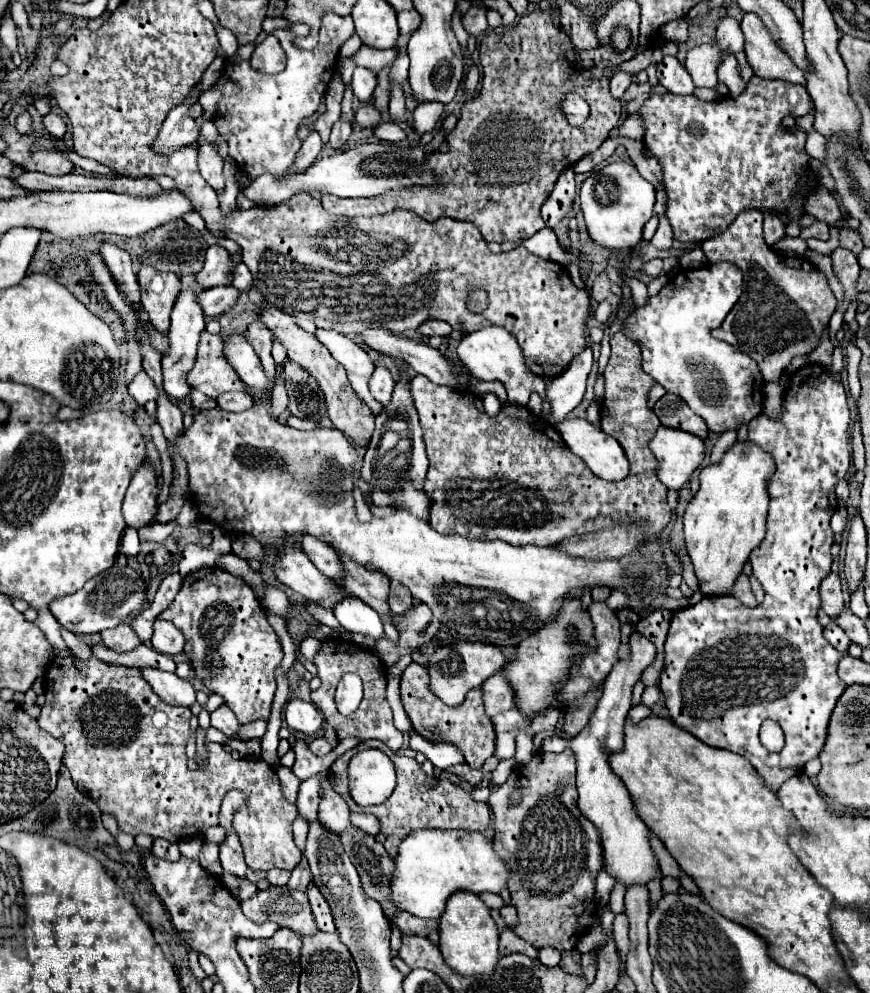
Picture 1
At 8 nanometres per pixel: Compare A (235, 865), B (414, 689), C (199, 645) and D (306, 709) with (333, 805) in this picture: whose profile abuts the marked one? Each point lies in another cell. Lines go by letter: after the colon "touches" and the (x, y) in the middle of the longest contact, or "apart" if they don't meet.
A: apart
B: apart
C: apart
D: apart

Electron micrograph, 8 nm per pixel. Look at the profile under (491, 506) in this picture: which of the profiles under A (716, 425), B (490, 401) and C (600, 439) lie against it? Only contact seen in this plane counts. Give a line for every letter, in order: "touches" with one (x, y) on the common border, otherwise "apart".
A: touches (640, 353)
B: touches (487, 413)
C: touches (585, 462)

